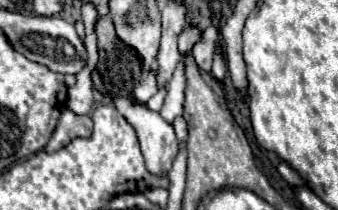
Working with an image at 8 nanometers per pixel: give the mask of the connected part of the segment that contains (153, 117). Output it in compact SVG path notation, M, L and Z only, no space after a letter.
M130 96L114 98L114 104L138 134L146 170L154 176L168 176L178 154L178 138L174 128L158 112L136 104Z

